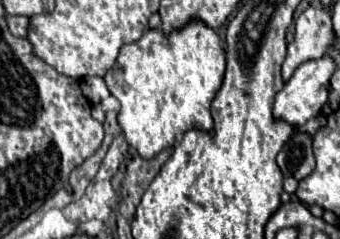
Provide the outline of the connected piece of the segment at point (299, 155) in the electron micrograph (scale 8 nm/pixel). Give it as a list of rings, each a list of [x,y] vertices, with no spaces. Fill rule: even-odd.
[[[297,133],[291,141],[279,151],[277,165],[283,177],[295,177],[297,181],[305,179],[315,169],[315,157],[311,149],[311,135]]]

